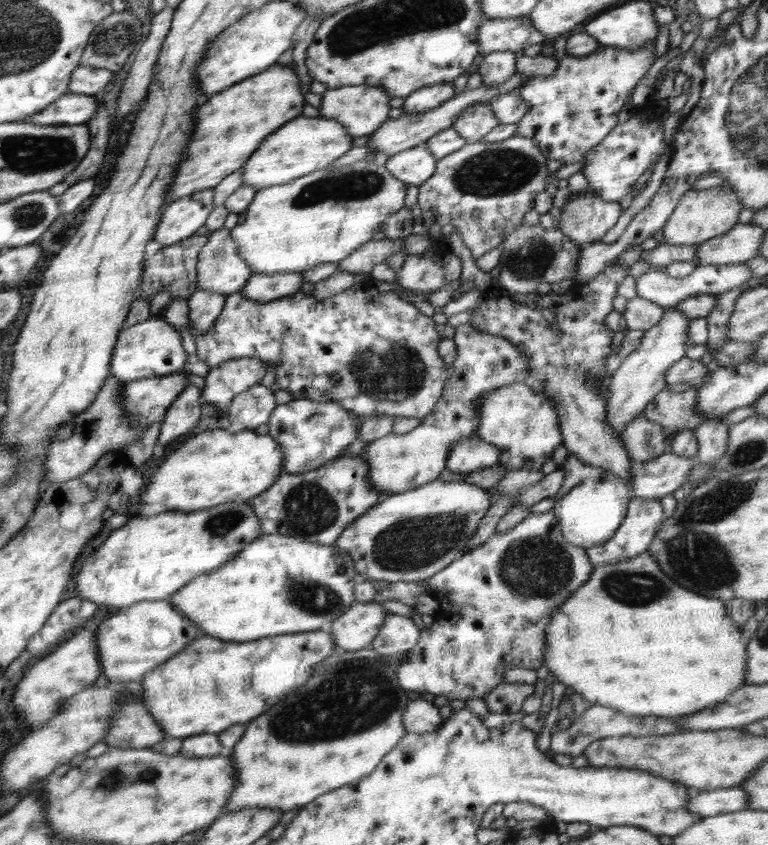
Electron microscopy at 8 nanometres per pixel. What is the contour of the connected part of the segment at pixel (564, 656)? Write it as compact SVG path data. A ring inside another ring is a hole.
M644 551L638 556L621 560L620 562L606 566L595 567L590 578L560 608L554 608L554 614L550 618L550 624L546 626L546 648L544 650L544 664L549 669L551 682L562 682L566 688L570 687L593 704L602 706L614 706L614 709L629 715L674 717L686 716L700 712L704 708L712 708L714 704L720 704L738 688L744 686L746 678L747 658L746 642L742 635L742 628L728 616L725 602L719 598L710 598L690 592L682 588L680 584L672 582L670 576L664 574L660 565L656 563L656 557L650 551Z

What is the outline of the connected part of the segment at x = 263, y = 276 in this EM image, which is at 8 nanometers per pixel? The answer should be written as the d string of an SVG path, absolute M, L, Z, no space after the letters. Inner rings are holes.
M300 272L253 273L240 293L254 301L270 302L300 291L304 277Z

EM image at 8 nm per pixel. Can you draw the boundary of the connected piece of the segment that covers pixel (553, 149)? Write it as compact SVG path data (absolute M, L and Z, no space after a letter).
M655 41L628 51L601 45L586 57L565 55L551 75L536 76L520 84L516 93L528 103L528 112L517 122L516 134L536 141L542 155L569 165L582 160L586 152L618 124L618 114L640 79L656 61Z

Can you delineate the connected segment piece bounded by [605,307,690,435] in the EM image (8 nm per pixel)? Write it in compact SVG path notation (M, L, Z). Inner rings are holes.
M665 307L660 322L646 330L638 348L626 356L618 370L608 378L610 397L605 404L606 415L607 422L615 434L621 435L625 425L643 413L650 400L662 389L667 389L666 370L687 354L688 324L690 317L684 315L680 309Z

